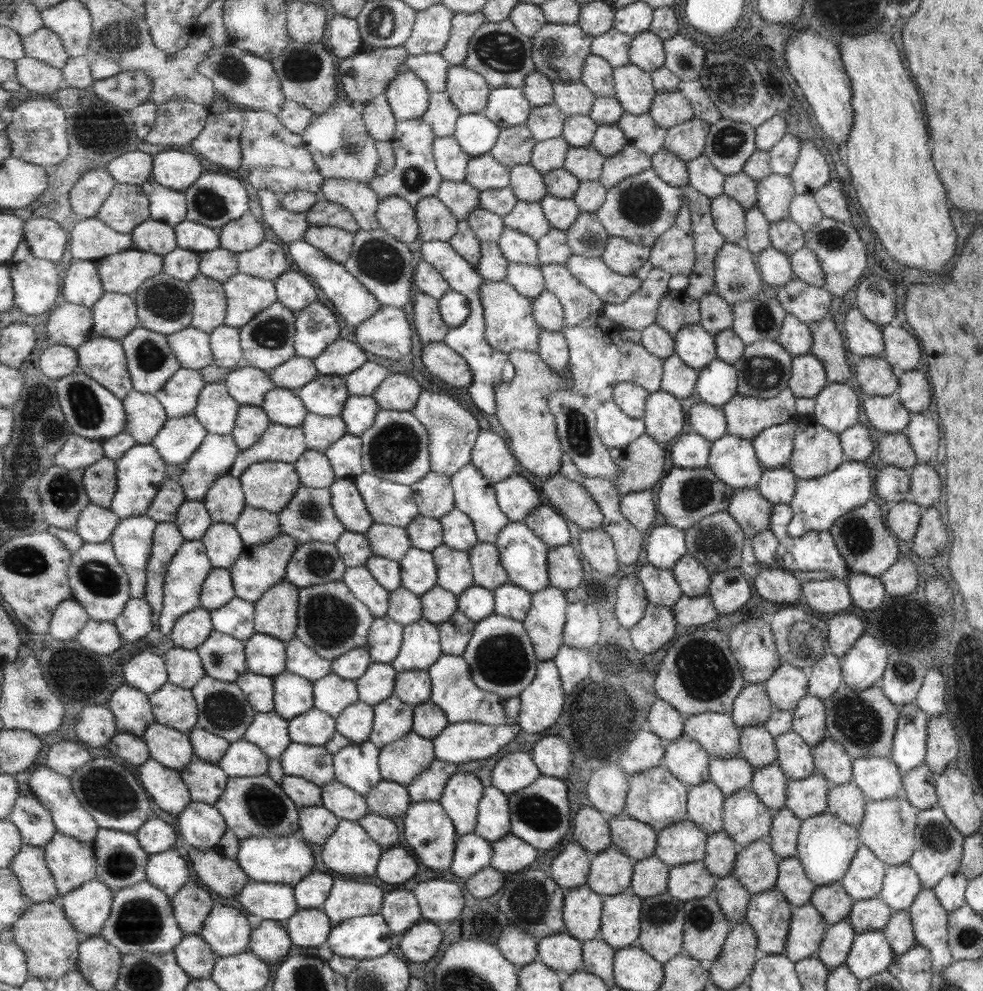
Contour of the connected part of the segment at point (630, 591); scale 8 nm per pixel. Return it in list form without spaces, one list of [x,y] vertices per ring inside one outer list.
[[[625,576],[621,580],[616,602],[618,621],[628,629],[632,629],[643,620],[650,600],[641,579],[637,576]]]

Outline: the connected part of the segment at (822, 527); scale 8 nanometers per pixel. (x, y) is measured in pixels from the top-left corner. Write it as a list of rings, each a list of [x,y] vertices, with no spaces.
[[[845,460],[835,470],[812,479],[796,479],[791,498],[792,517],[786,526],[786,533],[797,538],[812,530],[828,531],[836,518],[842,514],[864,505],[870,500],[873,482],[869,479],[869,471],[863,461]]]

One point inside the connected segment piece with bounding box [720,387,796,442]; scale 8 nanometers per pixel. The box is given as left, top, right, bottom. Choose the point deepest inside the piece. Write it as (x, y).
(746, 416)

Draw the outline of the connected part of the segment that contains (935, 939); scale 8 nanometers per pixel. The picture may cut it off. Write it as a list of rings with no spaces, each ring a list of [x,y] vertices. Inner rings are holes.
[[[922,889],[907,908],[914,943],[930,953],[932,973],[951,964],[952,958],[946,944],[947,913],[941,908],[931,889]]]

